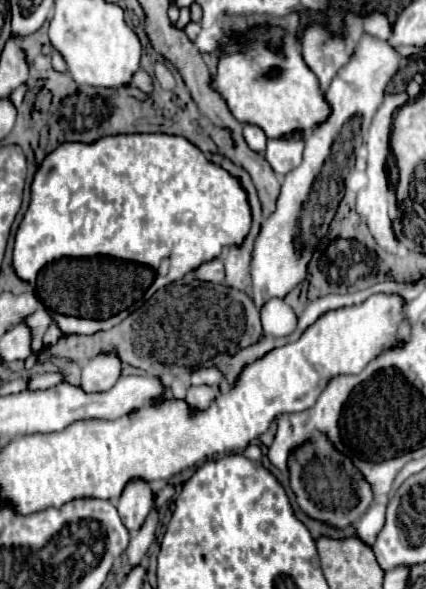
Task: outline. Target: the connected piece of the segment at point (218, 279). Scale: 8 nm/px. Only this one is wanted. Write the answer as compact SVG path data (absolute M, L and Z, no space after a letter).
M212 259L208 263L204 263L198 271L196 271L198 279L202 281L212 281L212 283L222 283L224 281L224 265L220 259Z

